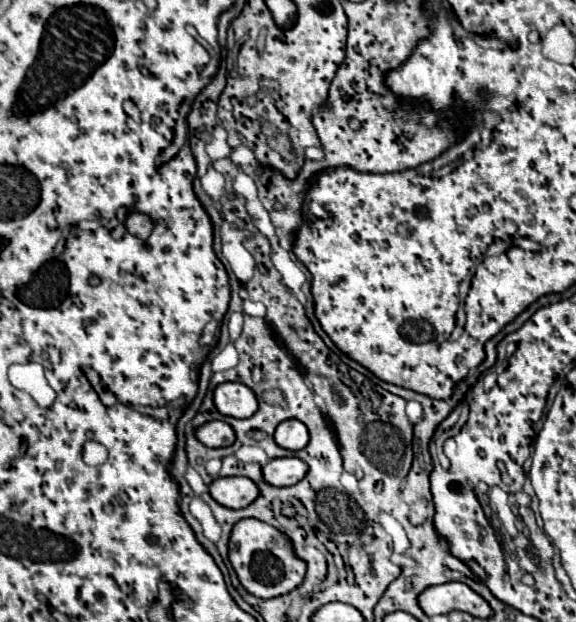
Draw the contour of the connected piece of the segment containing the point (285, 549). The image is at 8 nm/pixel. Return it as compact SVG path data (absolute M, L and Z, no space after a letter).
M243 518L233 526L229 540L229 560L241 584L249 594L257 598L275 598L289 594L305 580L307 572L307 562L295 554L291 540L271 524L257 518Z

